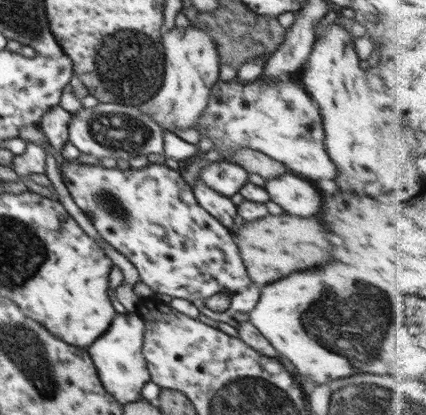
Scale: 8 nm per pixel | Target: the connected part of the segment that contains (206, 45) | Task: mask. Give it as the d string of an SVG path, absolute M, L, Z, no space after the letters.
M189 26L184 30L173 28L168 34L164 34L164 48L166 48L164 82L158 93L151 100L139 106L139 110L142 115L148 115L154 122L158 122L165 132L190 130L192 126L195 126L195 122L200 120L200 116L204 115L212 86L219 80L218 46L208 32L198 29L196 26Z

